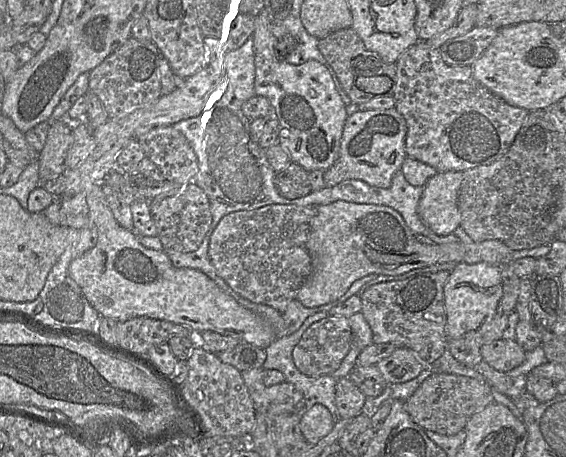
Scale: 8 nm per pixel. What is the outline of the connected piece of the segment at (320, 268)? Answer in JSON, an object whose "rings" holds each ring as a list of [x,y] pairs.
{"rings":[[[338,200],[327,205],[320,205],[314,209],[306,246],[312,259],[312,272],[298,290],[295,299],[308,308],[321,306],[334,301],[343,295],[355,280],[370,274],[398,275],[413,269],[447,262],[456,264],[485,262],[492,265],[502,265],[512,263],[510,262],[510,255],[513,252],[513,250],[499,240],[487,240],[471,244],[464,244],[460,241],[458,243],[421,244],[406,225],[402,216],[393,208],[343,200]]]}

